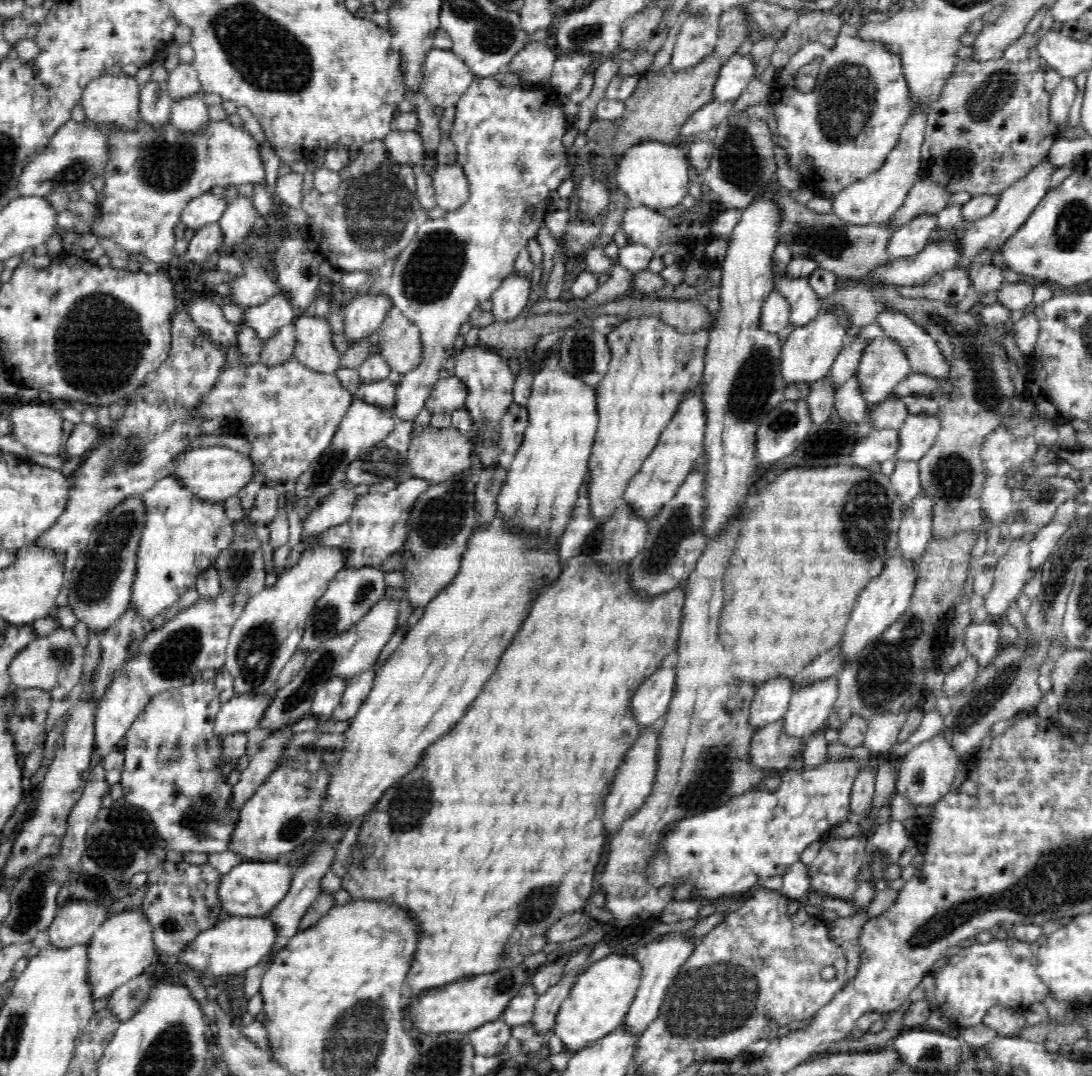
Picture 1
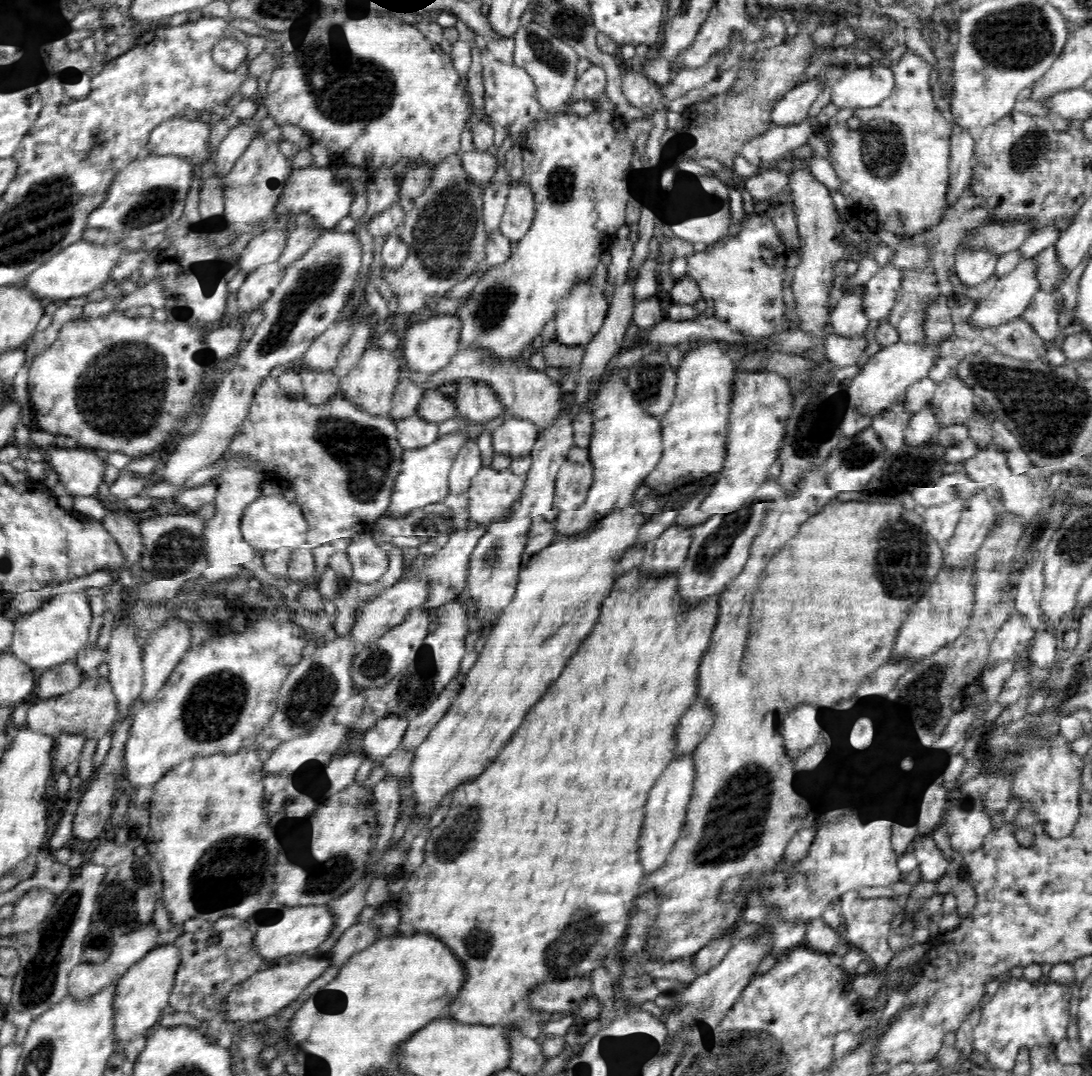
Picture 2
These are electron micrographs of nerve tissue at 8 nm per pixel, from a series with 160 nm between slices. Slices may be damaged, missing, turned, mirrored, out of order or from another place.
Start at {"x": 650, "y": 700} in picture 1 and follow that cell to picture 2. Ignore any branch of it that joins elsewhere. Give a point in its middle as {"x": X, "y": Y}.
{"x": 697, "y": 720}

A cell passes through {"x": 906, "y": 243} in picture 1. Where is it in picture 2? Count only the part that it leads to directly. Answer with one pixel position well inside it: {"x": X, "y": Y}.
{"x": 971, "y": 267}

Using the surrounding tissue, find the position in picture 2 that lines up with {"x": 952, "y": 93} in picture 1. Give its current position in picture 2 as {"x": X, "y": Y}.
{"x": 989, "y": 150}

